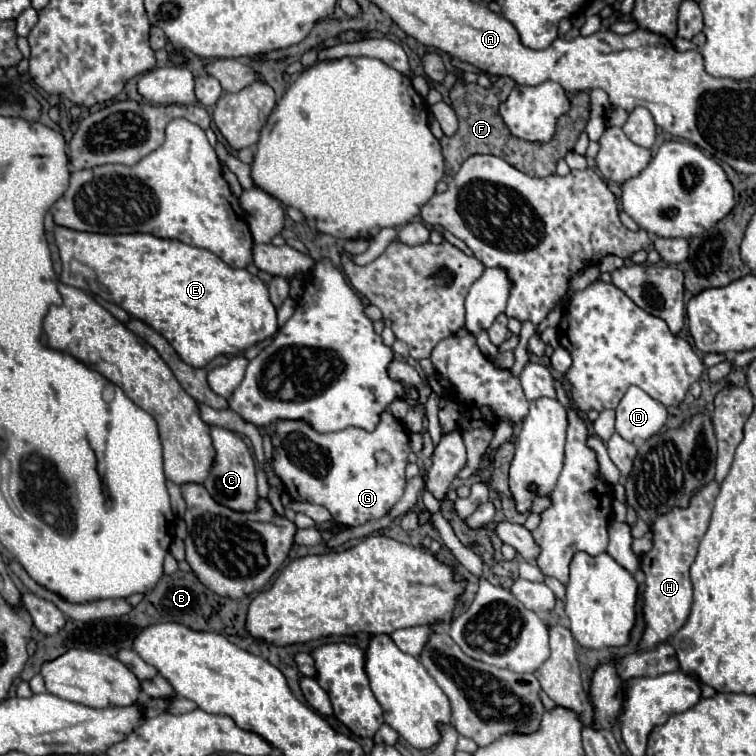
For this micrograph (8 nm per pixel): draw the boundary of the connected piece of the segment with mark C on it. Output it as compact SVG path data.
M210 426L210 434L212 434L212 444L216 450L214 456L214 464L210 468L208 478L204 480L206 490L210 492L210 496L232 508L238 512L252 512L256 510L256 500L258 500L258 492L256 492L256 468L254 468L254 460L250 456L248 446L240 440L240 436L236 436L234 432L220 428L220 426Z

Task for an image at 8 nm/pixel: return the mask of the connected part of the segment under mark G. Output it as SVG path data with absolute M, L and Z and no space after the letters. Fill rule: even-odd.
M388 410L380 414L380 422L372 432L366 432L362 428L344 428L338 432L320 434L304 420L278 420L272 434L272 466L284 482L290 498L324 506L332 514L332 520L342 526L360 526L368 520L386 516L388 510L402 498L406 486L404 470L410 454L408 442L410 438L406 428Z

